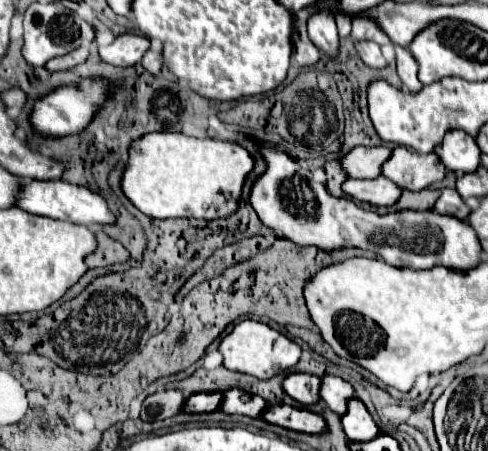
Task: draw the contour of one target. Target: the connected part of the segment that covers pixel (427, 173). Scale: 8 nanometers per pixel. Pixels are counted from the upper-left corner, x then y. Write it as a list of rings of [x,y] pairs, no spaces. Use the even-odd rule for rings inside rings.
[[[395,147],[389,163],[383,167],[383,175],[393,179],[401,189],[421,191],[431,183],[445,177],[447,169],[437,157],[437,153],[417,153],[407,147]]]

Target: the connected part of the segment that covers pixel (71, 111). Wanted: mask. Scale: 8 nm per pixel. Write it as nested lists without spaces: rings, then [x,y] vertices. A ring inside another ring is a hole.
[[[85,79],[77,87],[73,87],[73,85],[71,87],[59,87],[35,103],[31,123],[41,135],[47,135],[47,137],[61,137],[61,135],[79,133],[93,119],[93,113],[103,103],[105,93],[109,93],[109,85],[105,79]]]

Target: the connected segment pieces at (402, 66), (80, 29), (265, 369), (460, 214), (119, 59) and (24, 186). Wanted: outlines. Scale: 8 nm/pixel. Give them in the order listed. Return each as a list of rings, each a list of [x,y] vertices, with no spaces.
[[[395,47],[397,51],[397,75],[403,81],[405,89],[411,93],[417,93],[423,85],[417,79],[417,61],[413,59],[413,55],[409,55],[409,51],[405,51],[405,47]]]
[[[37,1],[27,7],[25,17],[23,17],[23,29],[25,29],[23,57],[27,59],[27,63],[31,63],[35,67],[43,67],[49,59],[67,55],[69,51],[75,51],[79,45],[93,41],[93,37],[95,37],[93,27],[87,21],[83,21],[77,13],[73,13],[71,9],[59,13],[57,5],[53,5],[53,3],[43,5]]]
[[[245,319],[237,323],[233,331],[227,337],[223,337],[219,351],[223,353],[223,365],[227,369],[247,373],[257,379],[271,379],[277,373],[295,367],[301,357],[301,347],[295,341],[281,335],[277,329],[253,319]]]
[[[443,189],[441,197],[435,203],[435,211],[441,213],[441,215],[453,215],[461,221],[465,221],[467,215],[471,213],[471,209],[463,203],[461,195],[457,195],[455,189]]]
[[[125,33],[115,37],[113,43],[99,47],[99,55],[105,63],[115,65],[115,67],[133,67],[137,65],[145,51],[149,49],[149,39],[133,33]]]
[[[25,179],[21,183],[21,193],[17,197],[17,207],[25,209],[33,215],[45,215],[59,221],[69,221],[75,225],[113,225],[115,215],[107,207],[107,201],[83,185],[73,185],[67,181],[37,181],[37,179]]]

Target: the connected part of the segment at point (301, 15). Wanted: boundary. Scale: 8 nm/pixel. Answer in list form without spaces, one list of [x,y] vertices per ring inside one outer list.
[[[303,9],[299,13],[295,13],[295,37],[293,37],[293,61],[299,67],[311,67],[315,63],[319,63],[321,53],[319,49],[309,41],[307,37],[307,19],[313,15],[313,9]]]

